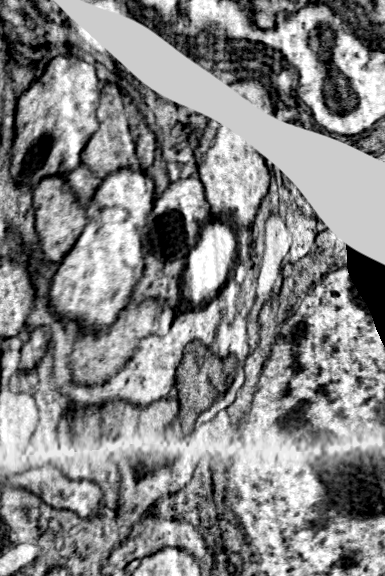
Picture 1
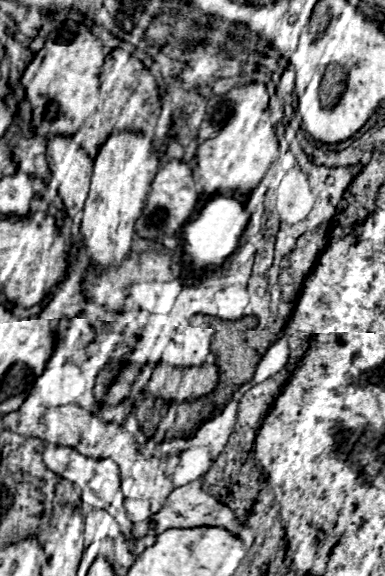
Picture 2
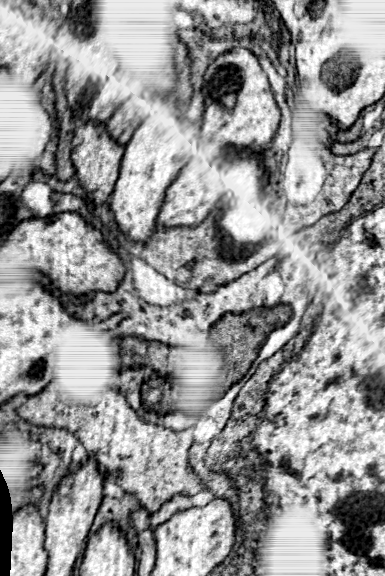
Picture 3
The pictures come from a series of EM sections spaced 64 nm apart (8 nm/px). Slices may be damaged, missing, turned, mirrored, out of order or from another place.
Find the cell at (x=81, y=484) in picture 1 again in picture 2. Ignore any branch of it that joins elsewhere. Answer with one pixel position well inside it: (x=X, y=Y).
(x=99, y=483)

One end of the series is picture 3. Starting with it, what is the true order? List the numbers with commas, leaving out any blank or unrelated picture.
3, 2, 1

